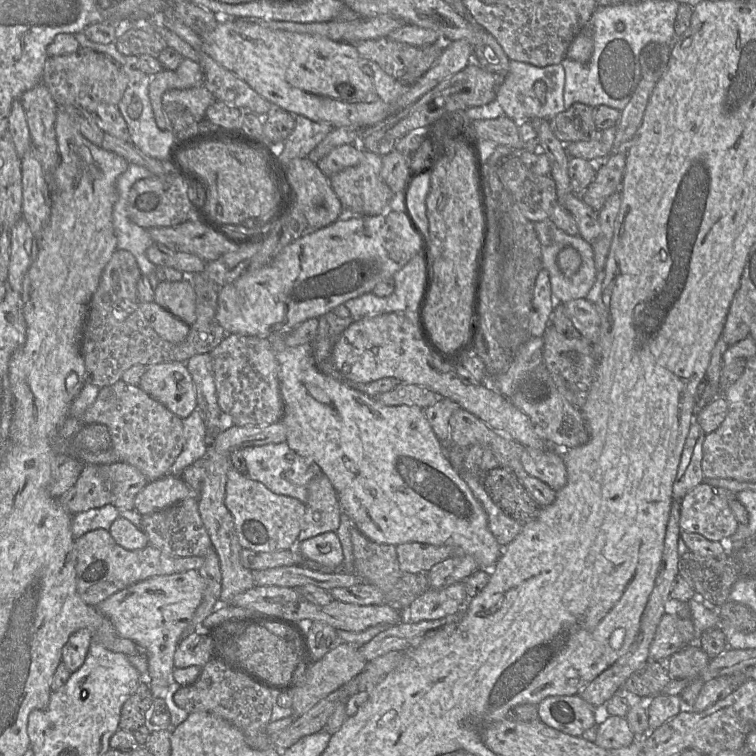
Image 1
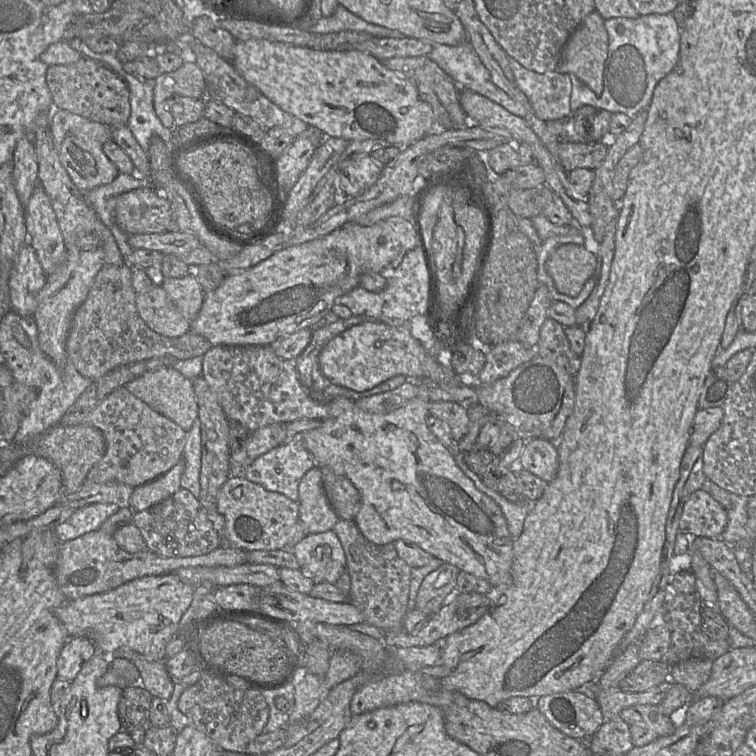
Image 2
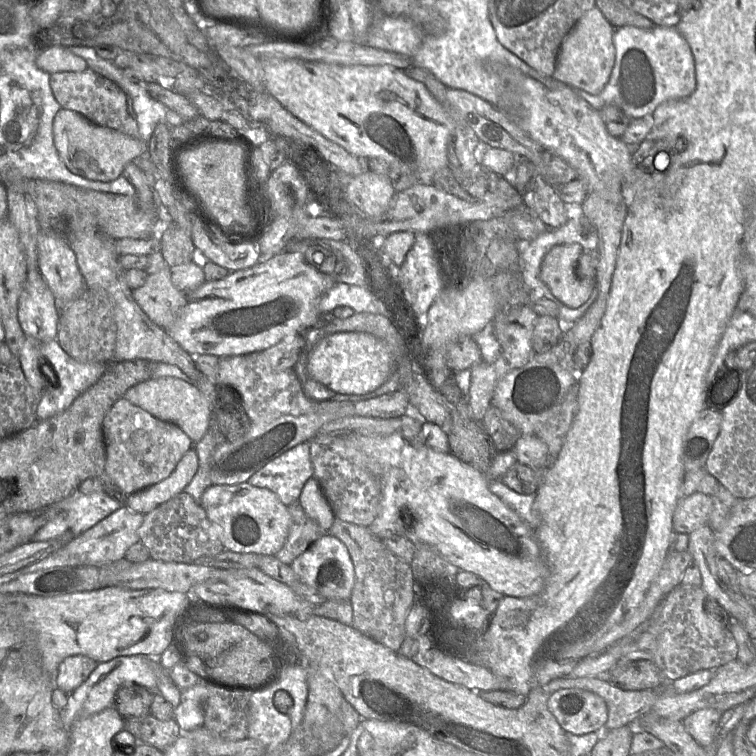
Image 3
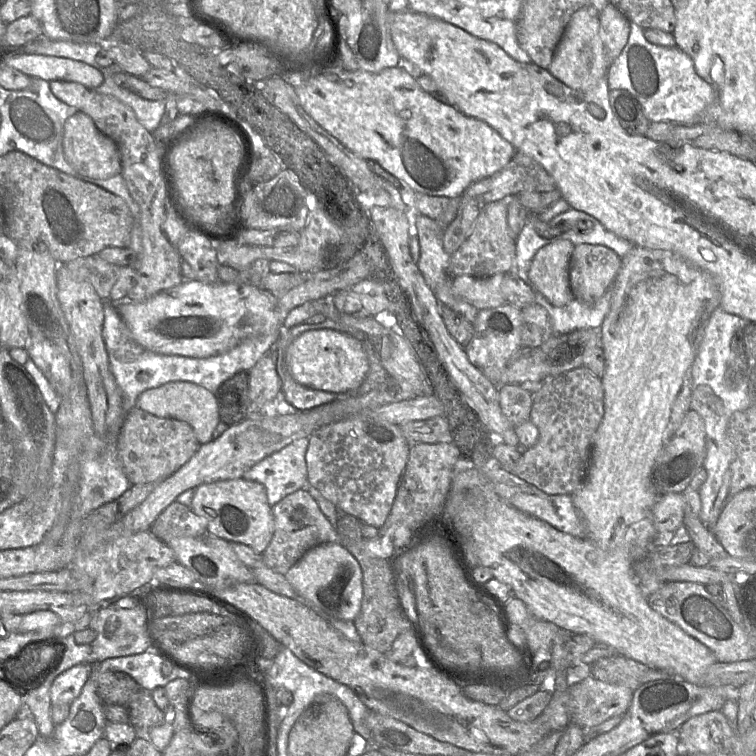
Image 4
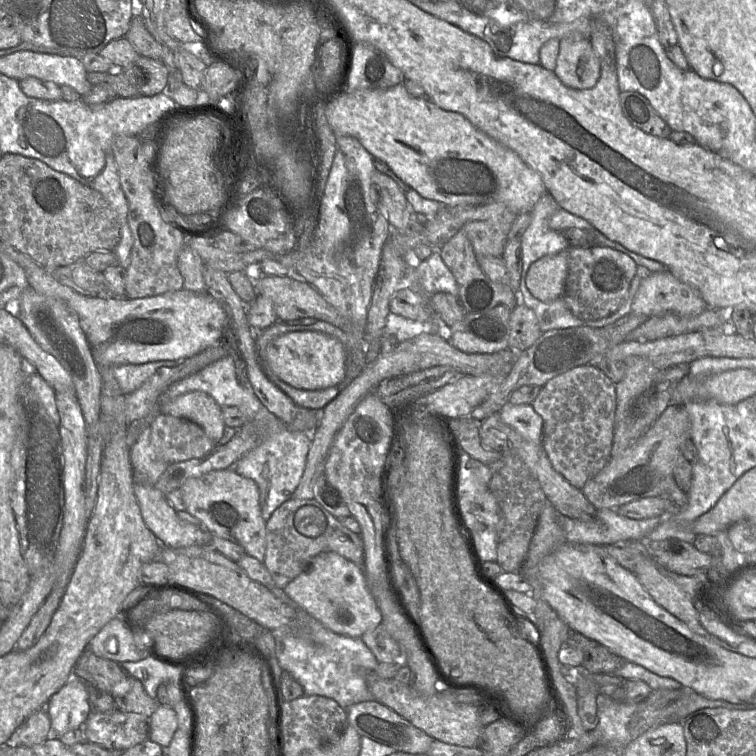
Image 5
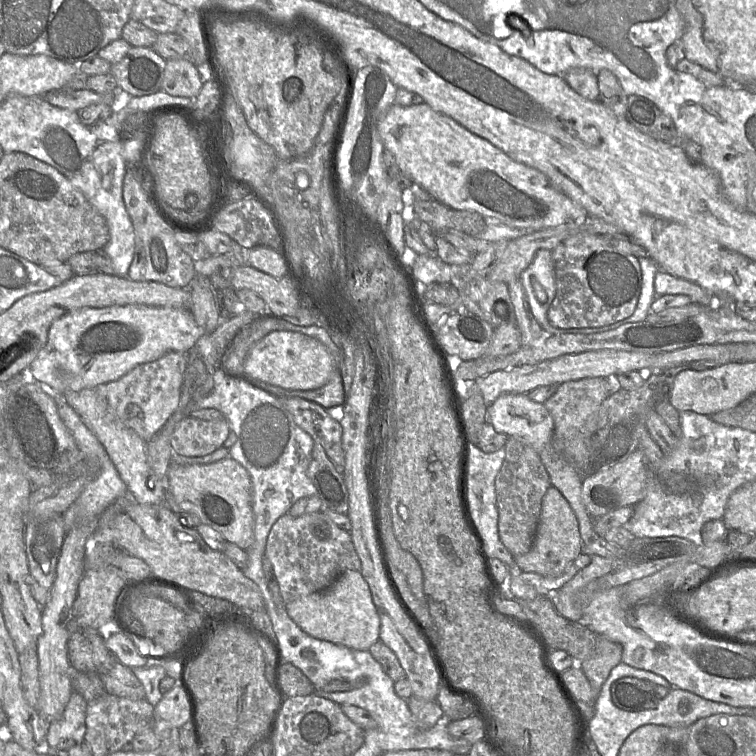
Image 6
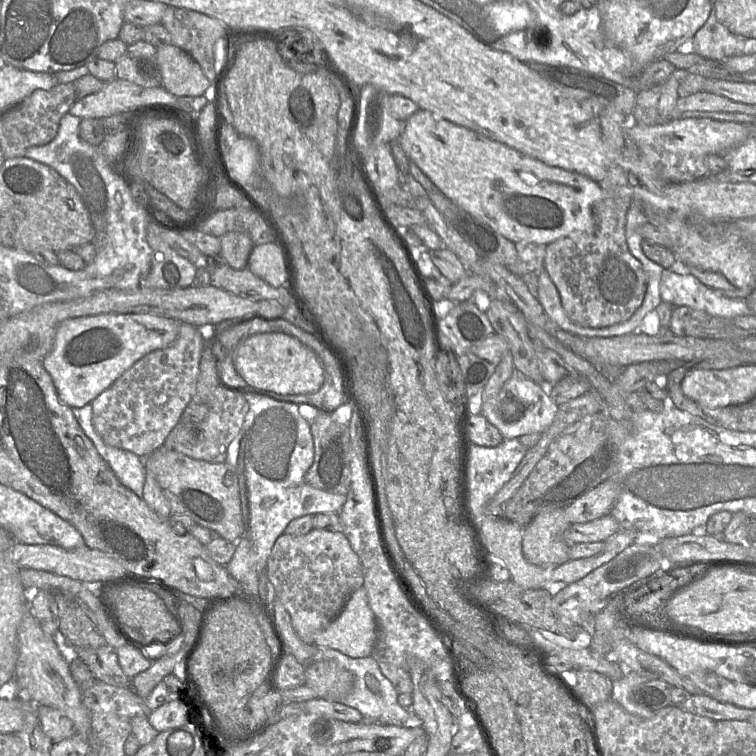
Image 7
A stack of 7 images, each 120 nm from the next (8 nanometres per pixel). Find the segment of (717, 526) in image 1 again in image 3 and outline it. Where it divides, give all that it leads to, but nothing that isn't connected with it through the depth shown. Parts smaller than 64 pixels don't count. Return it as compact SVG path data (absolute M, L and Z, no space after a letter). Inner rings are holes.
M695 492L680 500L678 498L672 516L673 531L689 535L700 526L709 524L712 506L712 497L700 492Z

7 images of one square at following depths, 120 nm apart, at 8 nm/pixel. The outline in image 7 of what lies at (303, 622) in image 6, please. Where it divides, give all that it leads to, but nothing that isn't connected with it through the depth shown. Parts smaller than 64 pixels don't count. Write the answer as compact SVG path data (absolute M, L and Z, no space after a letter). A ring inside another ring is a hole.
M362 586L350 596L331 624L315 637L314 644L361 658L372 654L375 641L376 619Z

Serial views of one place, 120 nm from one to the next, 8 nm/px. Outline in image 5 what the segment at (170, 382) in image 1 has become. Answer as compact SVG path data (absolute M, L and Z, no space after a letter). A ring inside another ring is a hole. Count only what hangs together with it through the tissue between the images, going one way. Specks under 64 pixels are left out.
M202 391L187 392L169 402L163 402L160 412L198 424L216 444L222 438L226 426L222 407L212 396Z

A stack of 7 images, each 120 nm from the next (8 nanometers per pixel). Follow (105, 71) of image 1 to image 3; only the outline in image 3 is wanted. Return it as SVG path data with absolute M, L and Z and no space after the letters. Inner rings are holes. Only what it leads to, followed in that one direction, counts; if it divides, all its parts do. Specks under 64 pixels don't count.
M91 68L82 72L57 72L50 75L50 86L62 108L83 115L88 121L141 139L136 114L129 93L116 82Z

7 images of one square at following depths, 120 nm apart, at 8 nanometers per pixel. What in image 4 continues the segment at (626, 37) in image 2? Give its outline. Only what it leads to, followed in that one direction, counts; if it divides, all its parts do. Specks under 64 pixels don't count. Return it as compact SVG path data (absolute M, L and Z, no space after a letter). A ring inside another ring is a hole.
M630 22L627 44L609 65L606 76L610 91L628 91L638 100L651 123L695 125L716 97L714 88L696 73L689 55L677 46L664 47L650 43L645 38L644 29L634 22Z

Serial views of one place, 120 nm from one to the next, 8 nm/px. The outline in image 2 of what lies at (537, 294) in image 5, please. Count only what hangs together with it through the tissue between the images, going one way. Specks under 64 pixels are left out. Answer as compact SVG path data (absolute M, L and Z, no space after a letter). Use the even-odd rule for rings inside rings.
M577 244L559 246L546 262L557 290L570 297L576 297L586 281L596 275L596 267L597 256Z

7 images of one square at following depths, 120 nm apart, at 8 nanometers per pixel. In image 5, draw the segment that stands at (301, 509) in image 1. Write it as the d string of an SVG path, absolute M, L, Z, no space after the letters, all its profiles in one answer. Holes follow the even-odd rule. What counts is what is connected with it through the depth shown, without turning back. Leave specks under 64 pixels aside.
M232 467L215 470L200 477L189 478L180 488L186 510L201 522L201 526L214 536L240 544L246 554L264 563L266 555L266 524L261 513L260 493L253 479L238 474Z

